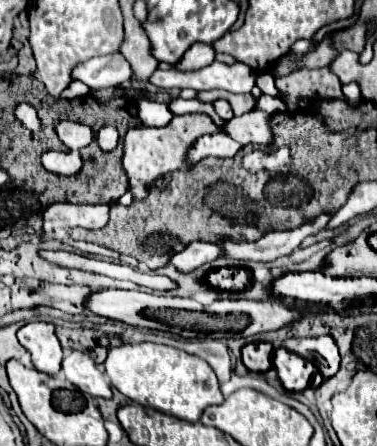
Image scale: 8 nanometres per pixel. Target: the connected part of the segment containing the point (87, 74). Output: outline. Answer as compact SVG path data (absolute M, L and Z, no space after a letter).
M118 53L106 57L92 57L90 61L82 61L82 65L74 67L72 79L86 83L92 89L100 87L118 87L132 77L130 65Z

